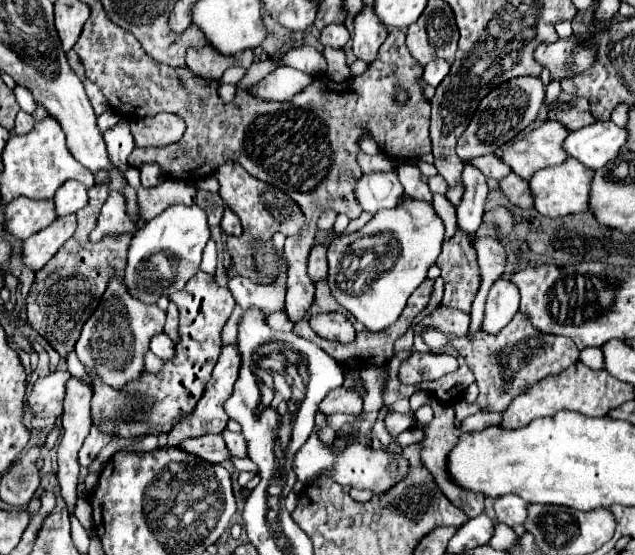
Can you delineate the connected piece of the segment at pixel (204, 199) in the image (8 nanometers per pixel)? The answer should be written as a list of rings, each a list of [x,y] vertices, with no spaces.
[[[198,190],[196,192],[196,204],[208,214],[208,224],[210,226],[218,226],[220,224],[222,212],[224,212],[224,200],[220,198],[220,194]]]

